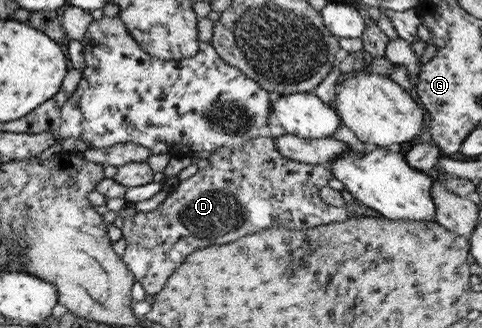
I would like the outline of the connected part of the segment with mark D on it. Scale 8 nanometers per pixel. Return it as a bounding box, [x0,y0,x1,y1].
[120,136,347,294]

